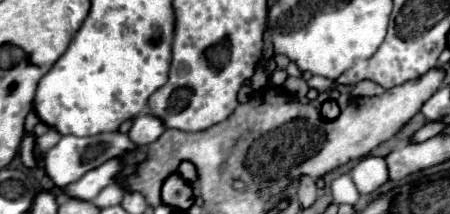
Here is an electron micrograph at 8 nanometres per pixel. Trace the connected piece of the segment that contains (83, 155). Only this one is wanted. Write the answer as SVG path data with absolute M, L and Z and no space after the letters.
M112 131L112 133L100 133L94 137L76 137L76 135L66 135L62 137L50 151L46 151L44 155L44 171L46 175L54 181L54 185L58 189L68 187L70 183L76 183L84 173L88 173L90 169L102 165L104 161L112 159L112 157L120 157L126 155L130 151L134 151L136 145L128 139L128 135Z

